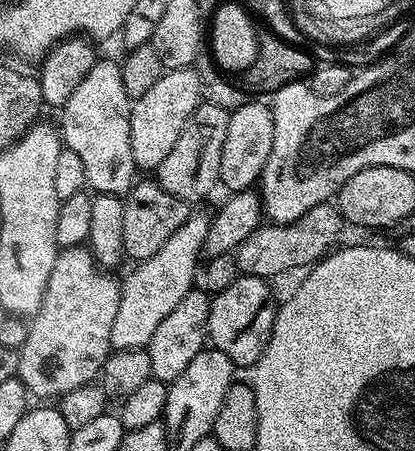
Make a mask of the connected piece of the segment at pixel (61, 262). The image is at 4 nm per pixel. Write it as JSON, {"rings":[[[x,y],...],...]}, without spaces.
{"rings":[[[87,247],[66,248],[57,255],[56,261],[54,262],[54,271],[50,274],[50,282],[48,283],[46,294],[42,300],[42,306],[31,319],[25,344],[18,349],[20,354],[18,379],[20,379],[24,387],[28,389],[33,397],[53,396],[53,398],[59,398],[65,396],[66,394],[70,394],[72,390],[78,390],[83,384],[93,383],[93,381],[103,373],[104,364],[113,351],[112,343],[110,342],[110,330],[114,330],[114,317],[118,315],[118,310],[120,309],[120,289],[122,284],[119,279],[115,280],[112,276],[114,275],[109,274],[104,268],[97,264],[95,257]]]}

